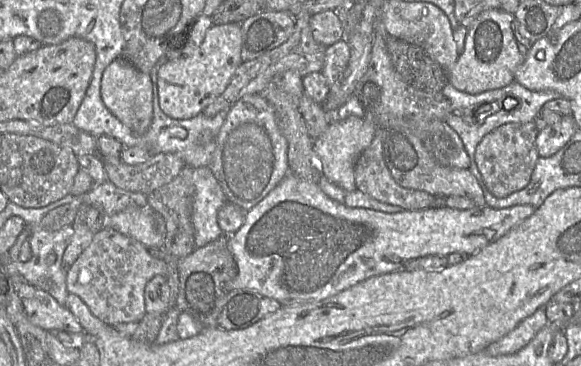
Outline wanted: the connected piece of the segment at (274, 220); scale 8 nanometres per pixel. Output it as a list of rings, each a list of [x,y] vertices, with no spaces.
[[[289,172],[262,201],[246,212],[243,225],[235,233],[228,236],[228,247],[237,265],[237,275],[227,284],[227,291],[251,289],[266,297],[277,300],[281,305],[320,301],[371,277],[403,270],[405,263],[416,258],[428,255],[448,256],[452,253],[462,253],[470,256],[490,243],[497,241],[523,220],[530,217],[535,210],[536,208],[531,205],[515,205],[502,209],[494,209],[483,205],[475,206],[467,210],[453,209],[446,205],[441,205],[423,210],[402,210],[400,213],[389,214],[366,208],[348,207],[344,203],[339,203],[327,196],[320,188],[319,183],[302,179]]]

